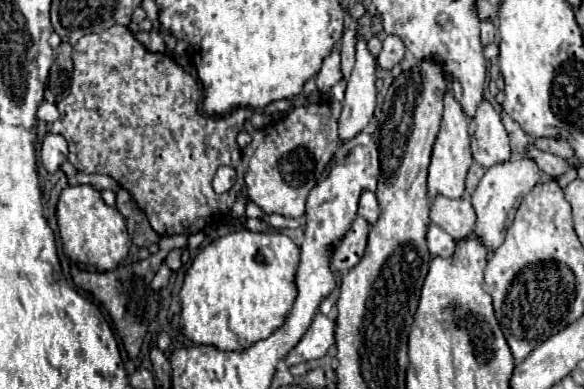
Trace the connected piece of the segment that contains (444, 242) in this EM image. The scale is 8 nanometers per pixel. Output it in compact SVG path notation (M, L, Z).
M434 223L428 225L426 241L428 241L428 249L434 257L450 257L456 249L456 241Z

